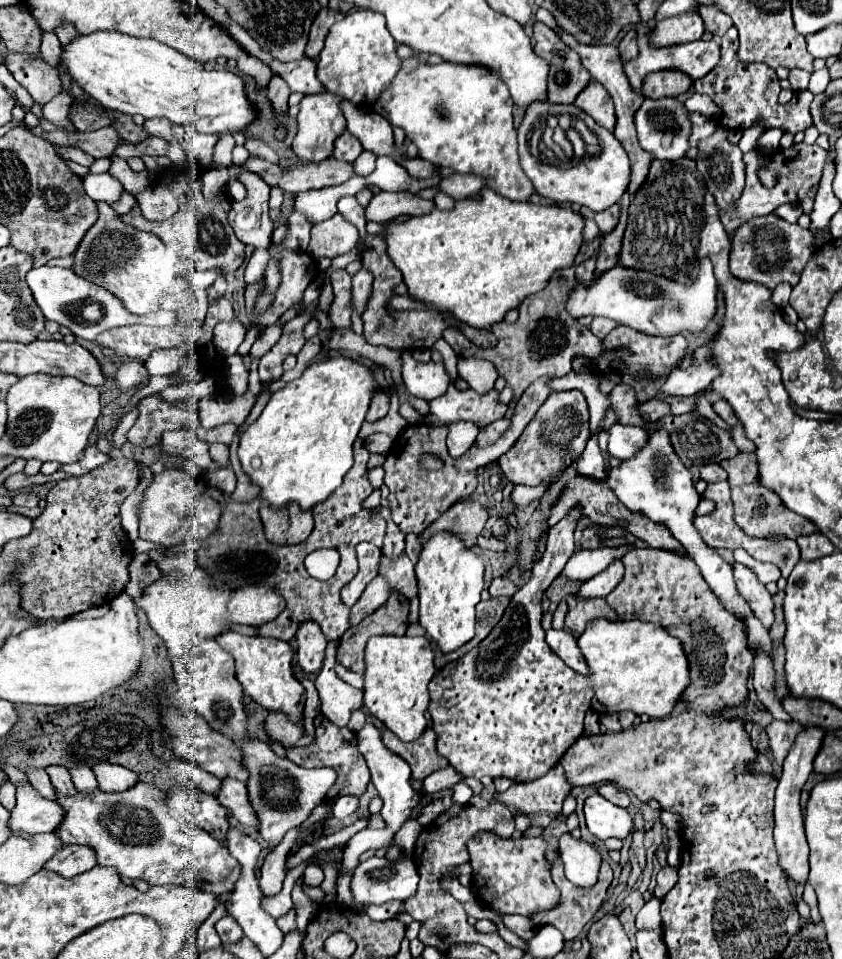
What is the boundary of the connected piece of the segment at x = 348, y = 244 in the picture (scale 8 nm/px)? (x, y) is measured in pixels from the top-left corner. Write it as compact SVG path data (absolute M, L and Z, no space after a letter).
M340 213L332 219L316 223L312 227L312 239L308 245L308 255L314 259L320 257L338 257L348 253L358 241L358 229L346 221Z

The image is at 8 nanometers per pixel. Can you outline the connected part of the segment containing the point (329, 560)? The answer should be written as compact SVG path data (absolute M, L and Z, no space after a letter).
M318 549L304 560L309 575L322 581L334 576L339 563L340 553L336 549Z

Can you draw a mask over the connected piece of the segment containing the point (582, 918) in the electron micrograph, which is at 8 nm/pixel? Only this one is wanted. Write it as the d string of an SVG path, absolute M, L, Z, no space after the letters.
M558 859L552 863L552 879L560 889L562 899L560 899L560 907L552 911L544 911L544 921L548 925L586 925L596 915L596 911L600 909L606 897L606 891L612 883L612 869L604 861L596 887L584 889L584 887L576 887L564 877L564 867Z

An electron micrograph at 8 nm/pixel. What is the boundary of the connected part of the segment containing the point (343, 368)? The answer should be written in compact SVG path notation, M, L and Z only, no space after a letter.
M328 357L308 367L298 379L286 383L284 389L274 393L264 407L262 415L246 429L238 445L238 457L244 471L252 477L252 483L260 485L262 499L272 507L286 507L296 501L304 509L312 509L324 501L336 487L340 487L344 475L352 467L352 443L364 423L366 411L374 393L380 391L372 371L362 363L348 357Z

